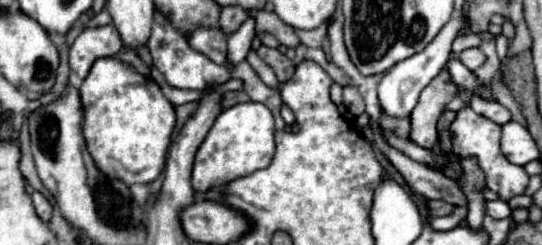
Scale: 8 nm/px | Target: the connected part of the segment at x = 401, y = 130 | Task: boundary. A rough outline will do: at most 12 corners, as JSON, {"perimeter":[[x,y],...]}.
{"perimeter":[[382,110],[379,121],[383,129],[409,139],[410,117],[389,118]]}

